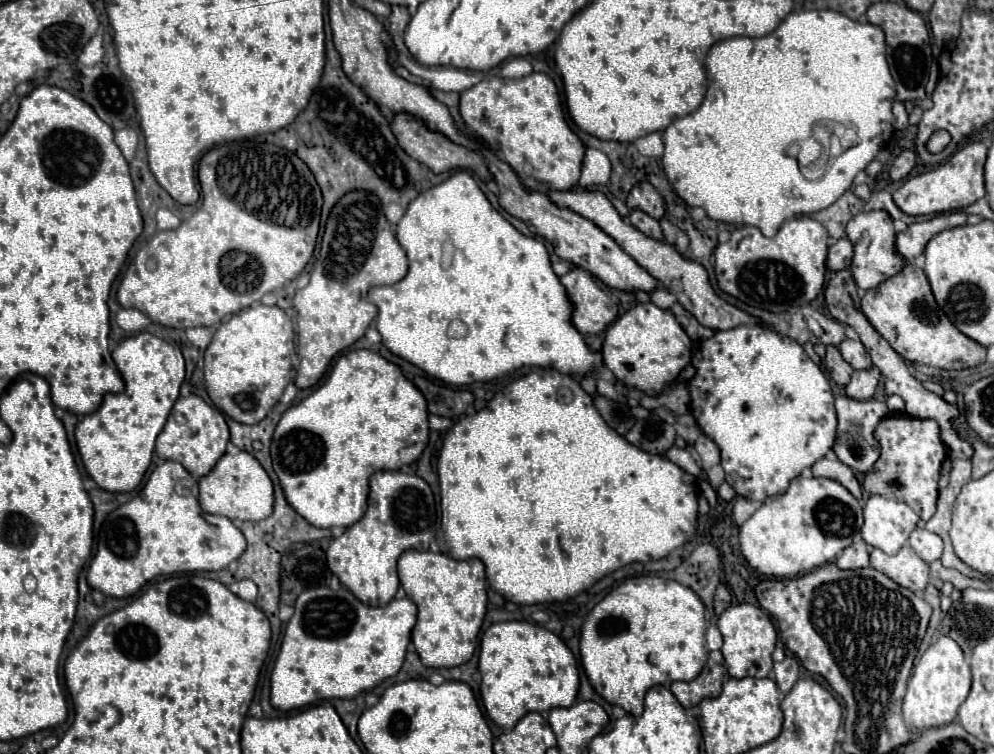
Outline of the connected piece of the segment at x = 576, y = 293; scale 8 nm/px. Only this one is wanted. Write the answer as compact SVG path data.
M573 267L561 277L567 289L569 301L573 303L573 325L583 335L601 333L617 317L617 305L597 285L597 281L581 267Z

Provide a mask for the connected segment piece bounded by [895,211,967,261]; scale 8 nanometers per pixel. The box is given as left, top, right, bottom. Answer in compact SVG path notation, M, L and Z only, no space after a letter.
M953 211L953 213L941 213L929 221L911 223L905 231L895 235L895 251L899 255L903 255L907 261L913 261L915 257L923 255L923 249L933 235L937 235L945 229L965 225L965 221L967 221L965 213Z

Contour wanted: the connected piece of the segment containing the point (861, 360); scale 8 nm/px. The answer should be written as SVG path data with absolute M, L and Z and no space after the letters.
M845 339L845 343L841 343L839 351L841 351L843 359L845 359L853 369L869 369L869 367L873 365L869 353L865 351L863 343L859 343L859 341Z

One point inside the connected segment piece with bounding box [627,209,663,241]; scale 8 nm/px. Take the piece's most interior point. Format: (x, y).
(640, 219)

